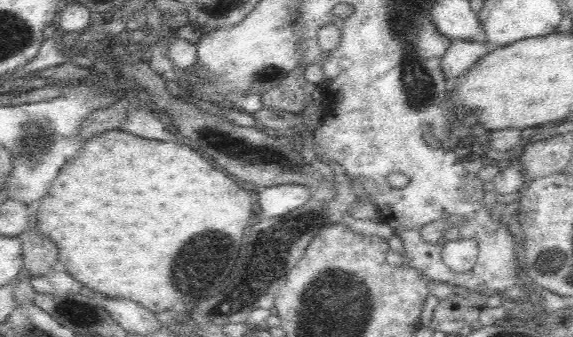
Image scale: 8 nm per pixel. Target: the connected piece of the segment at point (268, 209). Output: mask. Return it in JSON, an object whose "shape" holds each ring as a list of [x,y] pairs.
{"shape":[[[300,184],[271,186],[258,194],[258,202],[263,216],[284,216],[303,206],[310,198],[309,189]]]}

